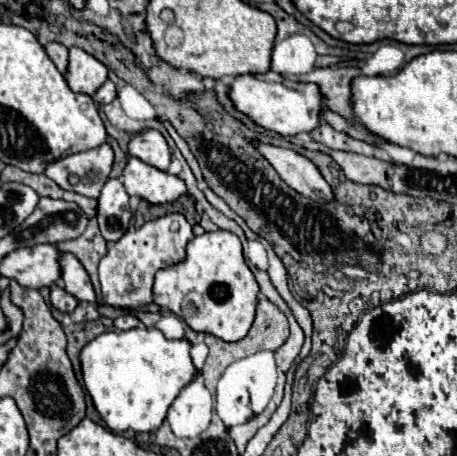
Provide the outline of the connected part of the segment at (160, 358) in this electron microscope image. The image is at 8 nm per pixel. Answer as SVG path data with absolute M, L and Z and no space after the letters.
M158 328L114 330L96 336L80 352L84 388L112 432L154 432L176 394L194 378L188 340L166 340Z

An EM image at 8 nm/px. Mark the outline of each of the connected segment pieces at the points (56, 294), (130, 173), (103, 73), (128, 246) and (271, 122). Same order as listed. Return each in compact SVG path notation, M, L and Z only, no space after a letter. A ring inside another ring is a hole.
M52 288L50 302L52 302L52 306L56 310L60 310L64 314L70 314L78 306L78 300L72 294L68 294L66 290L62 290L62 288Z
M128 158L124 168L124 188L130 196L148 200L150 204L166 204L186 194L186 184L168 172L162 172L138 158Z
M70 48L70 64L66 72L66 82L72 92L82 92L94 96L96 90L108 80L108 68L94 56L80 48Z
M166 214L150 220L140 228L130 228L118 242L114 242L108 254L100 260L100 286L102 298L114 308L140 308L152 304L154 274L160 268L168 268L186 260L186 244L194 238L192 226L182 214Z
M270 72L268 76L254 76L254 74L244 74L238 76L230 84L230 96L236 104L236 108L244 114L248 114L254 122L264 126L266 130L278 132L282 136L296 136L300 132L312 132L314 128L320 126L320 114L324 110L324 98L322 92L316 84L312 82L292 82L276 76Z

